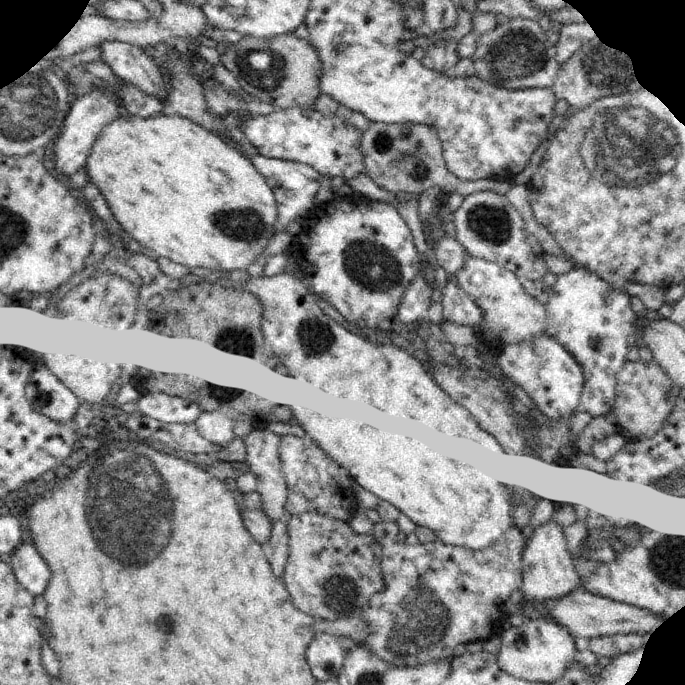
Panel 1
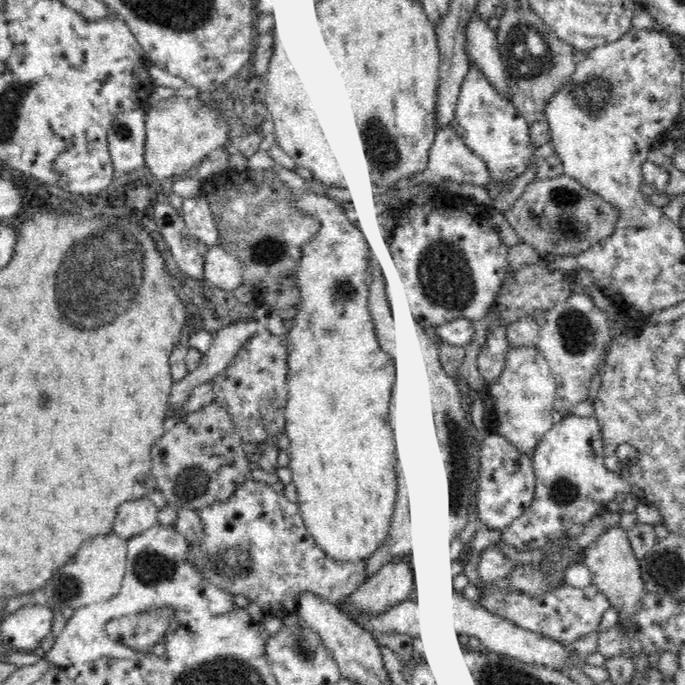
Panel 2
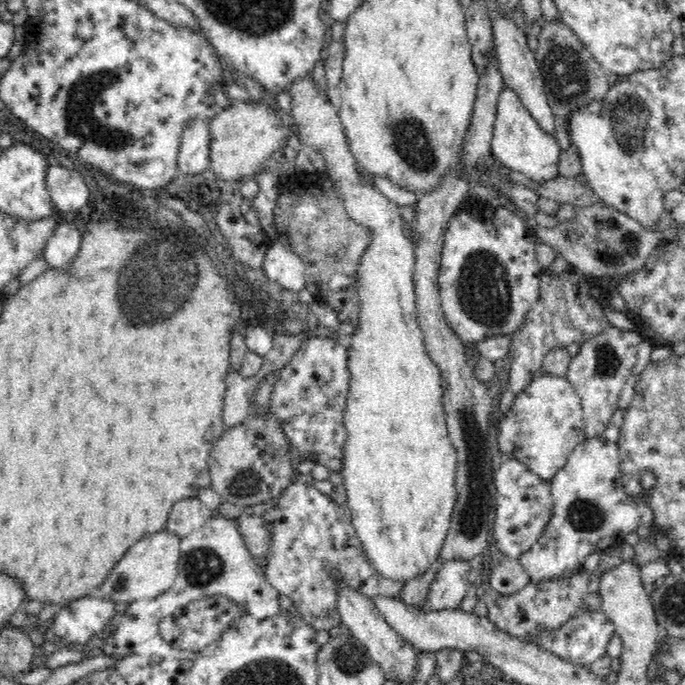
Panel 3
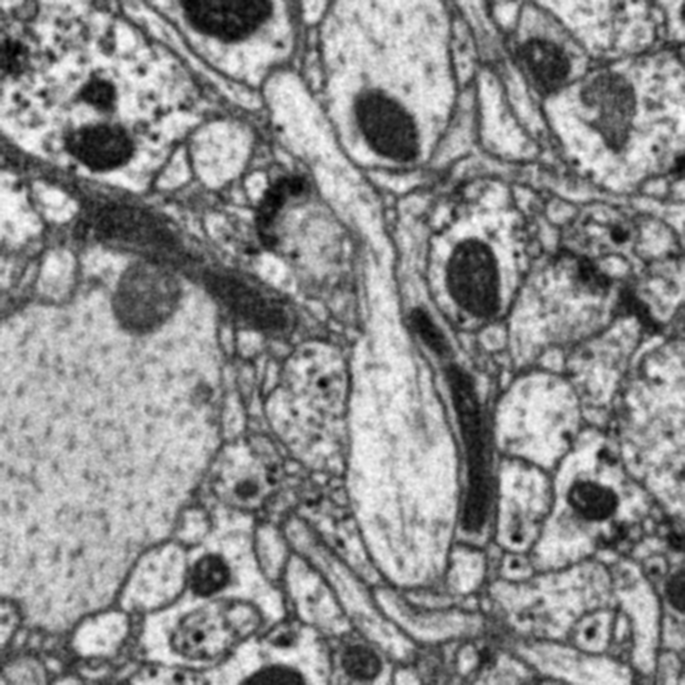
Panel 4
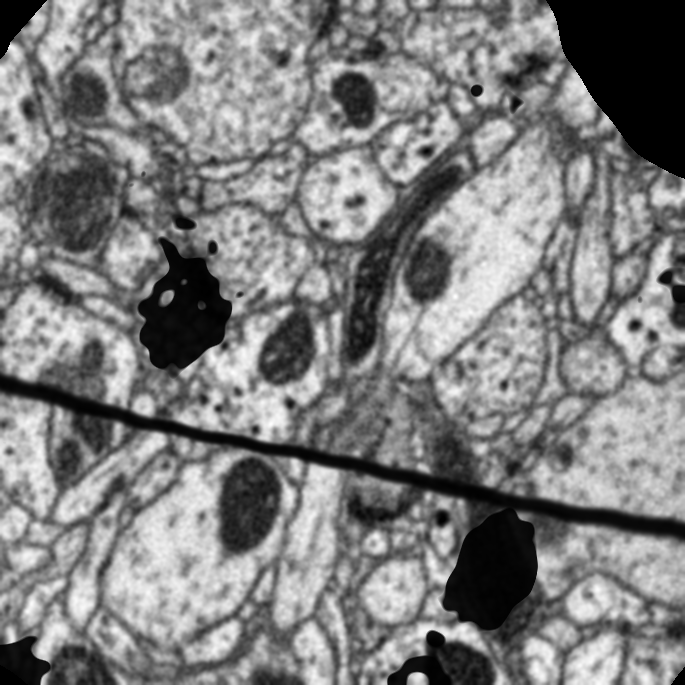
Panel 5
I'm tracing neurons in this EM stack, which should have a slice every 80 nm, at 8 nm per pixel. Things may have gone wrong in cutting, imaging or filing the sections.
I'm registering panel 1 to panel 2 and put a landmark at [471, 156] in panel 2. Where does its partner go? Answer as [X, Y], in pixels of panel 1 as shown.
[297, 168]

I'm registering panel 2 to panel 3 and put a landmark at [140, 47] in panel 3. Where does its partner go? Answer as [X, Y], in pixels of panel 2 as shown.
[65, 52]

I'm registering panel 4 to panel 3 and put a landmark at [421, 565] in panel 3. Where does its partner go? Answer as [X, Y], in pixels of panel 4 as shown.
[429, 562]

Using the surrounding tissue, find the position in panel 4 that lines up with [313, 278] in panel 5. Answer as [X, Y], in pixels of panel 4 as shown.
[497, 338]

